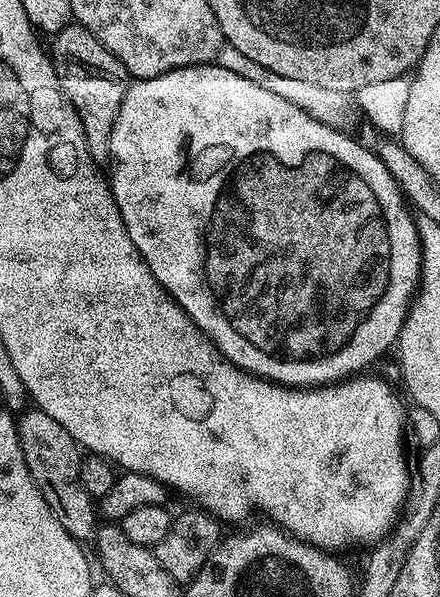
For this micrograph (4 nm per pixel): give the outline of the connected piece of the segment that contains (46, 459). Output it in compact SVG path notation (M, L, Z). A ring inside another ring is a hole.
M32 407L24 415L25 417L19 418L18 421L20 446L26 459L26 467L38 491L42 491L42 499L50 503L54 519L58 519L58 523L62 523L62 527L70 531L75 541L84 543L87 542L87 537L88 540L95 538L98 528L98 505L80 482L81 446L77 445L70 431L66 431L66 427L58 423L58 419L50 419L50 415L46 415L42 410Z

